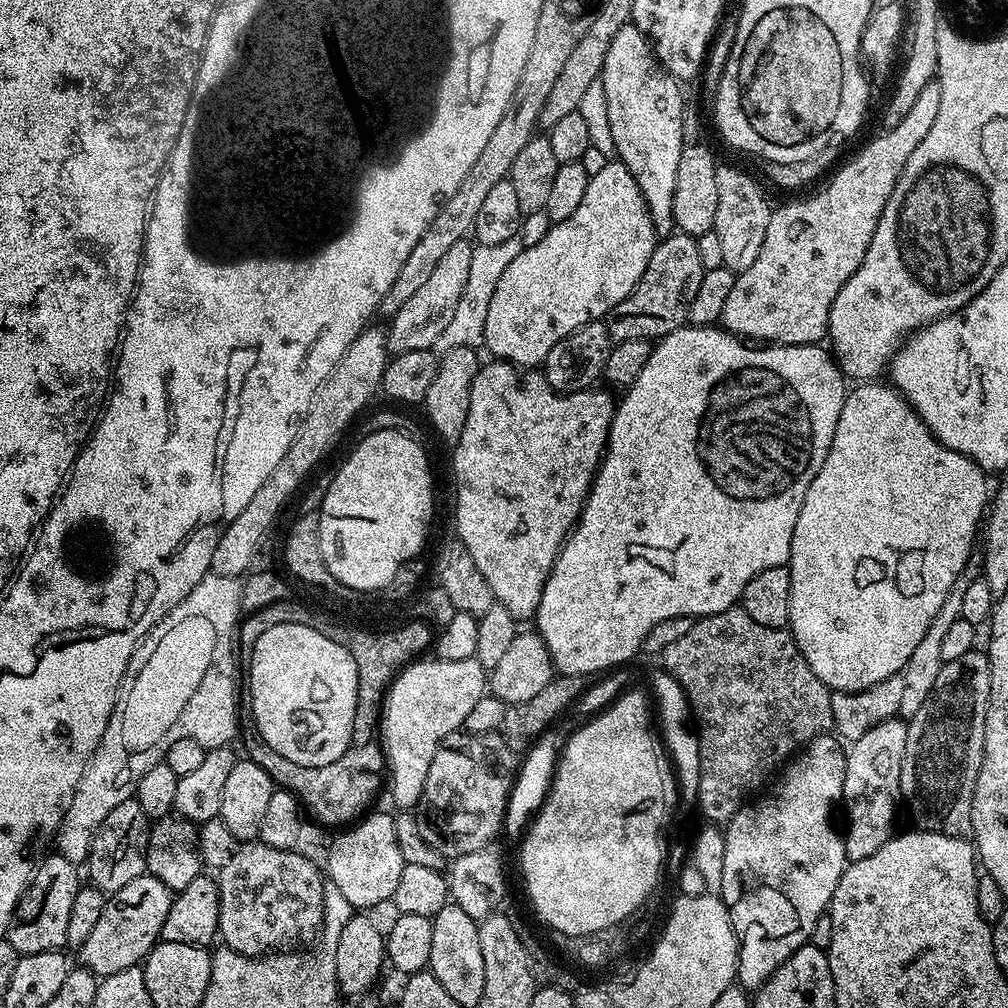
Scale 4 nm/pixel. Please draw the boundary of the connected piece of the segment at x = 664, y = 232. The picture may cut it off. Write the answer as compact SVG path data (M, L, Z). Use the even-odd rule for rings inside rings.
M631 22L624 24L622 30L618 30L618 34L614 34L614 40L610 42L610 48L606 50L606 60L602 62L599 80L602 84L602 89L605 91L606 111L610 122L610 133L613 139L615 155L624 163L626 170L630 170L630 174L634 174L634 182L638 182L638 190L642 190L642 198L650 210L650 218L652 219L652 225L656 227L657 237L663 238L669 235L674 228L672 222L672 215L674 214L674 178L678 174L678 158L682 158L682 150L685 145L685 140L683 138L683 118L686 100L684 100L683 94L680 93L680 88L682 88L681 81L671 76L671 74L660 65L659 60L656 59L655 52L652 50L651 44L649 44L647 38L642 34L642 30L638 30L635 24Z

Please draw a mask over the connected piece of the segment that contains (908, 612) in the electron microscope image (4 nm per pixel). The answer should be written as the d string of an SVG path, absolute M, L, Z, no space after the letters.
M860 382L856 388L847 393L842 406L842 414L838 414L838 426L834 430L834 442L830 442L830 450L818 470L814 474L814 482L810 482L810 490L806 490L806 498L802 502L802 510L798 514L798 522L794 526L794 538L790 546L790 558L787 570L790 574L790 618L788 628L794 642L810 662L810 670L822 678L822 682L833 692L861 692L886 678L904 671L910 654L918 642L922 642L922 634L926 634L926 626L934 622L934 614L942 610L942 602L946 602L946 594L954 586L960 572L966 566L969 556L973 555L972 543L977 543L978 530L986 505L990 500L990 488L986 474L982 469L954 450L950 450L924 425L922 418L908 404L908 401L896 391L895 387L881 382Z

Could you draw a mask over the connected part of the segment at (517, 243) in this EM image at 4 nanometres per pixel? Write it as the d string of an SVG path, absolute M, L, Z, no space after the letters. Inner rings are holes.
M519 235L514 238L506 238L506 242L498 242L494 246L481 244L473 247L473 257L470 261L470 274L467 275L465 289L454 309L454 316L447 323L438 338L435 347L447 350L454 346L470 346L479 349L484 343L484 327L486 326L486 310L490 310L490 298L494 298L494 290L498 290L498 282L502 279L506 266L518 258L520 251L524 249L524 243Z

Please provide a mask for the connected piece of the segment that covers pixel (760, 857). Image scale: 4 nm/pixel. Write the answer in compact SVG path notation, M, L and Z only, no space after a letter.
M835 735L815 736L809 744L804 745L799 754L791 757L783 765L782 771L779 773L779 776L781 775L780 781L778 781L778 776L775 783L771 785L771 788L773 787L772 792L765 791L759 798L742 805L738 810L738 814L734 814L734 818L730 818L723 829L724 841L726 842L726 859L724 869L722 869L722 886L720 887L719 895L732 916L732 929L736 932L738 941L736 980L739 987L745 990L759 990L802 945L809 943L813 939L812 935L815 934L816 927L819 926L820 920L822 924L828 911L828 905L832 902L834 886L838 886L838 878L842 878L844 873L846 867L844 837L841 829L836 829L836 824L832 821L832 815L835 814L836 807L839 809L844 799L844 783L846 782L846 762L848 758L845 749L843 747L840 749L840 747L842 747L841 741Z

